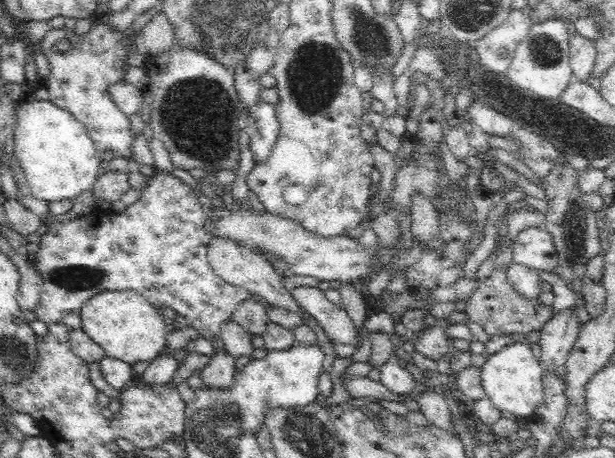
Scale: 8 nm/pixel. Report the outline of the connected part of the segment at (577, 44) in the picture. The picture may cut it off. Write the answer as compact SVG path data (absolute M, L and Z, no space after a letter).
M579 32L569 35L570 68L576 81L583 81L592 71L597 53L596 41Z

